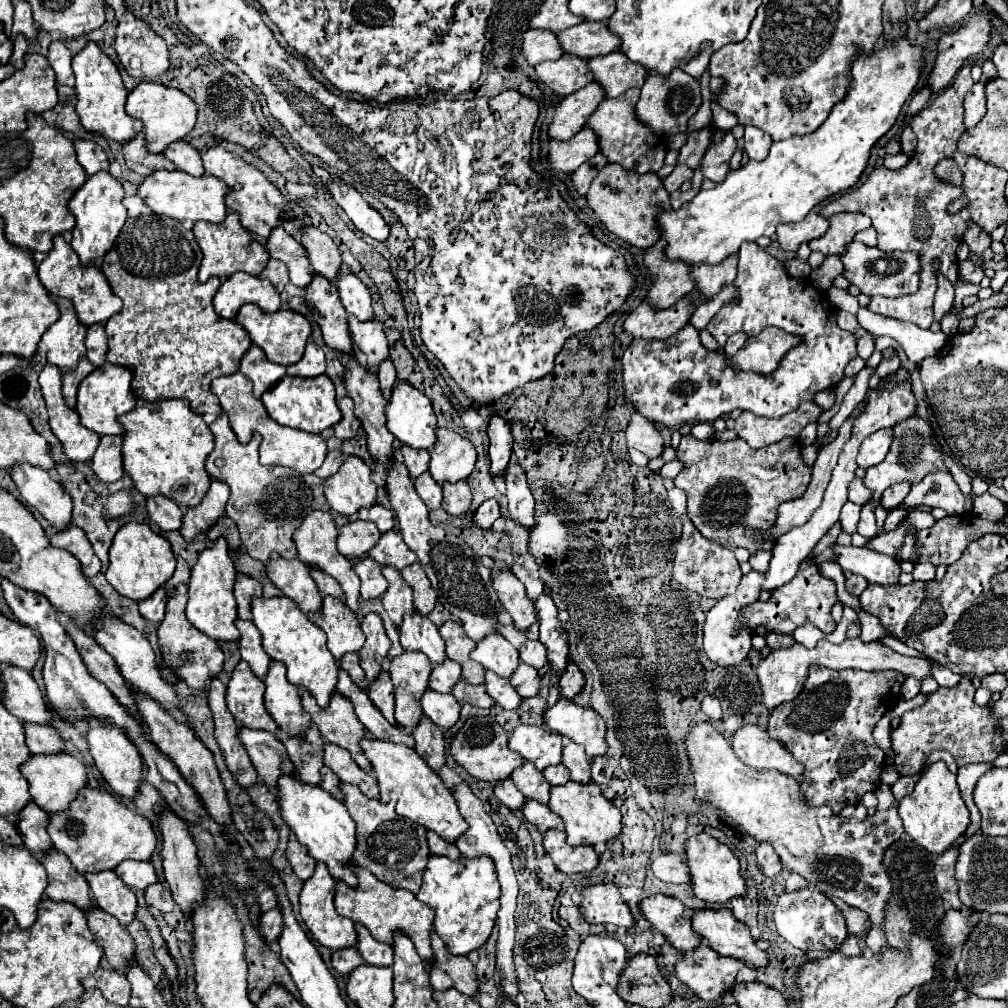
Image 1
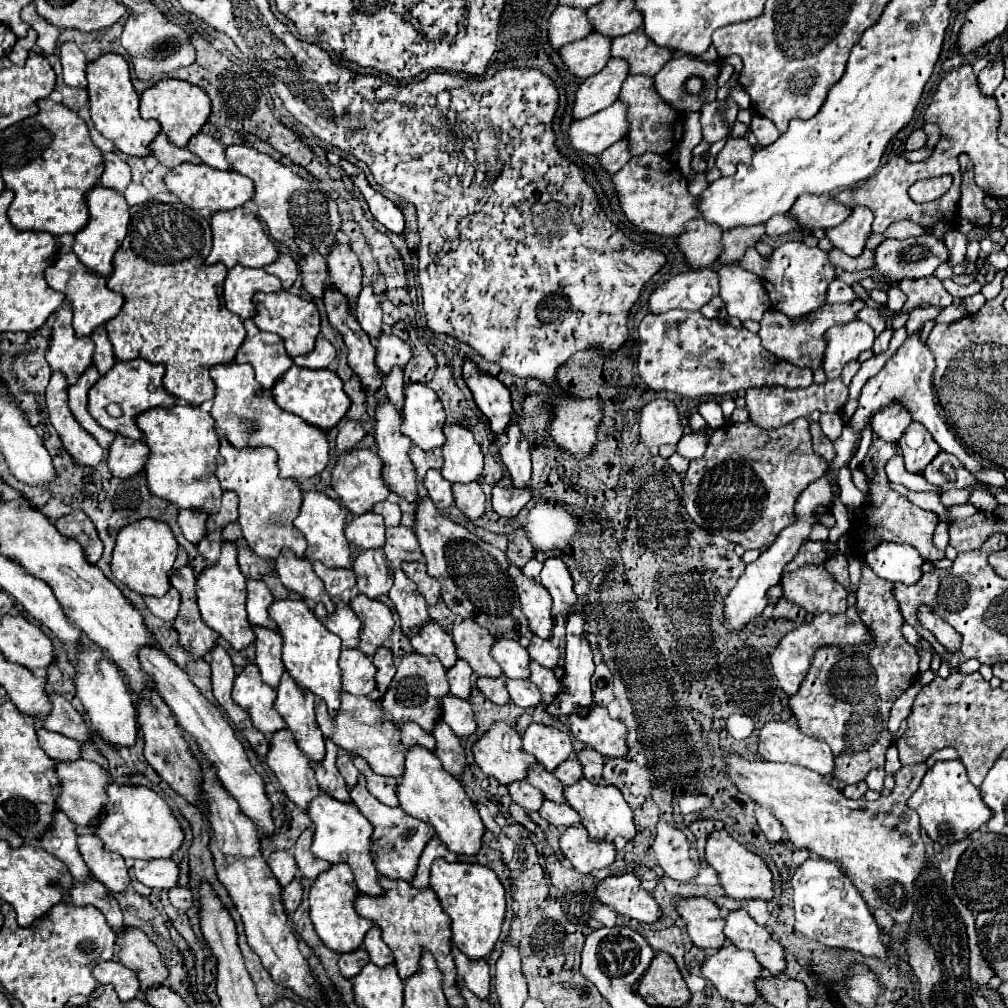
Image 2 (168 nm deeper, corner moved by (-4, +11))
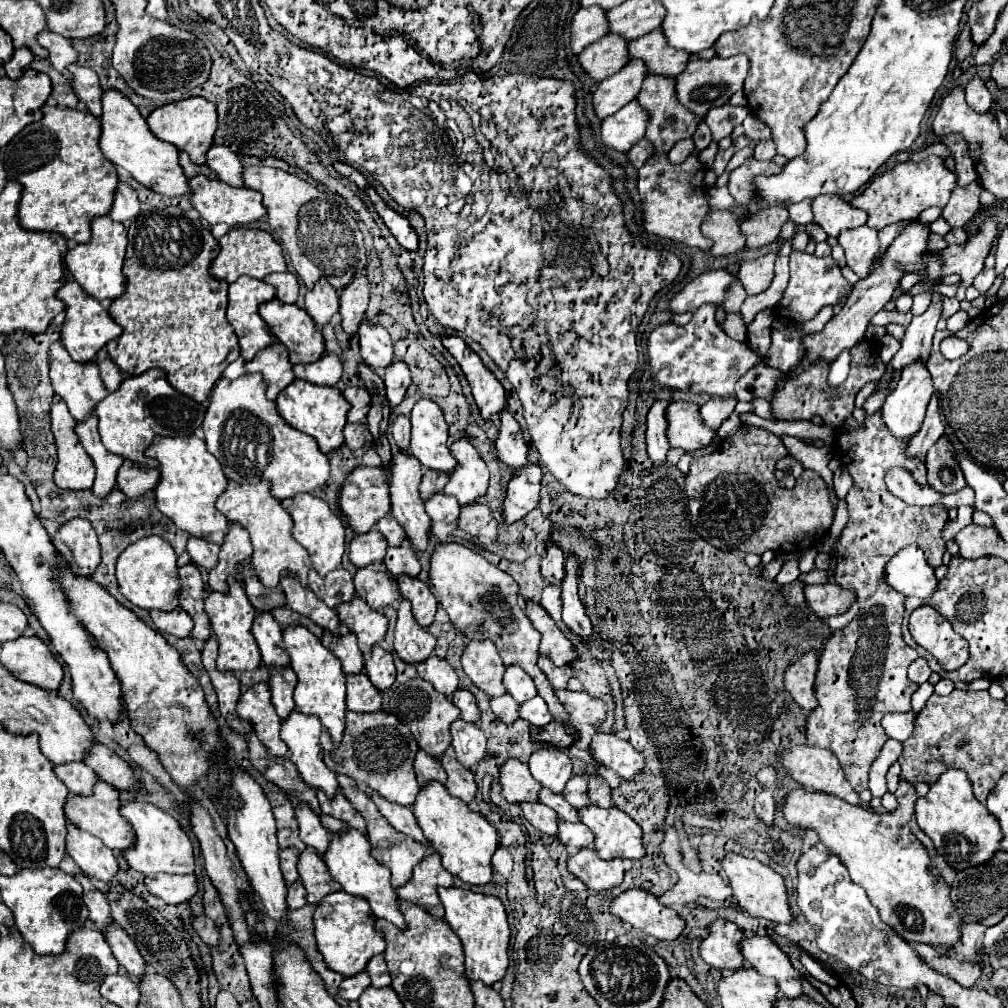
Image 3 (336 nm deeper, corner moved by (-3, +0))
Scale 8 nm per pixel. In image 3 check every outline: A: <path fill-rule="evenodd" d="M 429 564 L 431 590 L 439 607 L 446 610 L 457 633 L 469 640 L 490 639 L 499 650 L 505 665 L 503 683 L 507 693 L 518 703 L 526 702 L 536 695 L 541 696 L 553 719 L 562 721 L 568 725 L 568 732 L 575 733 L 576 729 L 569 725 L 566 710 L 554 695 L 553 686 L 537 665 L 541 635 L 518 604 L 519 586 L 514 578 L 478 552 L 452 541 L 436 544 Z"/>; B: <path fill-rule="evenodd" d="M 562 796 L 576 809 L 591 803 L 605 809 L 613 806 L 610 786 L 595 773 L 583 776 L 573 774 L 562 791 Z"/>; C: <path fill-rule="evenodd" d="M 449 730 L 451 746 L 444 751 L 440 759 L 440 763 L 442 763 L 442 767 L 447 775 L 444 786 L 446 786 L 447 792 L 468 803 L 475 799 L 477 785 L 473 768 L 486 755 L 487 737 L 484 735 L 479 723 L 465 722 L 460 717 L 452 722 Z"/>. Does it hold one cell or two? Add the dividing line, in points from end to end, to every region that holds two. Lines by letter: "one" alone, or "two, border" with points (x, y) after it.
A: two, border (505, 665), (513, 663), (519, 665), (530, 677), (538, 694)
B: two, border (587, 774), (586, 792), (590, 803)
C: two, border (451, 744), (457, 759), (472, 769)

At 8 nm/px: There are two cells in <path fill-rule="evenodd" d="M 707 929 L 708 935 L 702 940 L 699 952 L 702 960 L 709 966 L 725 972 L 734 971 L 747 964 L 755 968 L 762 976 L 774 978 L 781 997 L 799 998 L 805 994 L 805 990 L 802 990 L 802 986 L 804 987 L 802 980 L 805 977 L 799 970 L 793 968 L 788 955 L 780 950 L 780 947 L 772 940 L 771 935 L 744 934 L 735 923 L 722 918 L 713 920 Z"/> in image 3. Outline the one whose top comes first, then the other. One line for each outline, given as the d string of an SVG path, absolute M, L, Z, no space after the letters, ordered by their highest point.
M718 918L707 927L708 935L702 940L699 952L702 960L722 972L734 971L745 965L739 947L744 933L733 922Z
M744 934L739 947L747 965L755 968L762 976L776 980L781 997L799 998L805 994L805 990L802 990L805 977L793 968L788 955L780 950L771 935Z

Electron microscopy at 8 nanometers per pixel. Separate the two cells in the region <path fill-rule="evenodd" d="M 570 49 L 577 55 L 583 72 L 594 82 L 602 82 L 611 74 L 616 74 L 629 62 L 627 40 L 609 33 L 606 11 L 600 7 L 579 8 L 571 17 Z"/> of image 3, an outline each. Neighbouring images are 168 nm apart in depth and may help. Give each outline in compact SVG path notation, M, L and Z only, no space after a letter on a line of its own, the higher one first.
M600 7L579 8L571 17L570 49L577 55L589 44L609 33L606 11Z
M612 33L602 36L577 54L583 72L594 82L602 82L611 74L616 74L629 62L627 40Z

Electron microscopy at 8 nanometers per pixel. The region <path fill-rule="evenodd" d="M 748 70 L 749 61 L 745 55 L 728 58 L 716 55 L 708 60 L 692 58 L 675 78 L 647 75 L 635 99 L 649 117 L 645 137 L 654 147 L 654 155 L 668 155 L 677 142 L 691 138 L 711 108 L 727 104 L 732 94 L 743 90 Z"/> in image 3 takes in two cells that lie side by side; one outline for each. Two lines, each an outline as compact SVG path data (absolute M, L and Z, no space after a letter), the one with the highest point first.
M738 54L728 58L714 58L701 60L692 58L688 61L686 69L678 76L675 76L675 96L683 108L690 110L701 120L704 120L706 113L711 108L727 104L729 98L735 92L743 90L743 81L749 70L749 61L745 55Z
M647 75L635 98L647 112L649 120L645 137L654 147L654 155L668 155L668 151L679 141L691 138L702 120L690 110L683 108L675 96L675 78Z

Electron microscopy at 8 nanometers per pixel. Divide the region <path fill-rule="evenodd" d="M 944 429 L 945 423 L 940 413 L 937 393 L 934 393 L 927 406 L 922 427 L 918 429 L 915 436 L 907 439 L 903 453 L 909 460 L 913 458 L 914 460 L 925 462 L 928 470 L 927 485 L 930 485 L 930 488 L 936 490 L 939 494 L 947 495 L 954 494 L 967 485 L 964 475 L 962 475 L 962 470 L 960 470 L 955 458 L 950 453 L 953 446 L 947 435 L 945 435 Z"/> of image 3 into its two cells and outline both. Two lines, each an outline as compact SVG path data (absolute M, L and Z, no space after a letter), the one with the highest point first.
M934 393L927 406L922 427L918 429L915 436L907 439L903 453L907 459L919 460L926 463L926 458L930 448L937 443L937 440L945 435L945 423L940 413L937 393Z
M942 435L926 458L927 485L939 494L954 494L967 486L962 470L950 453L952 447L947 435Z

